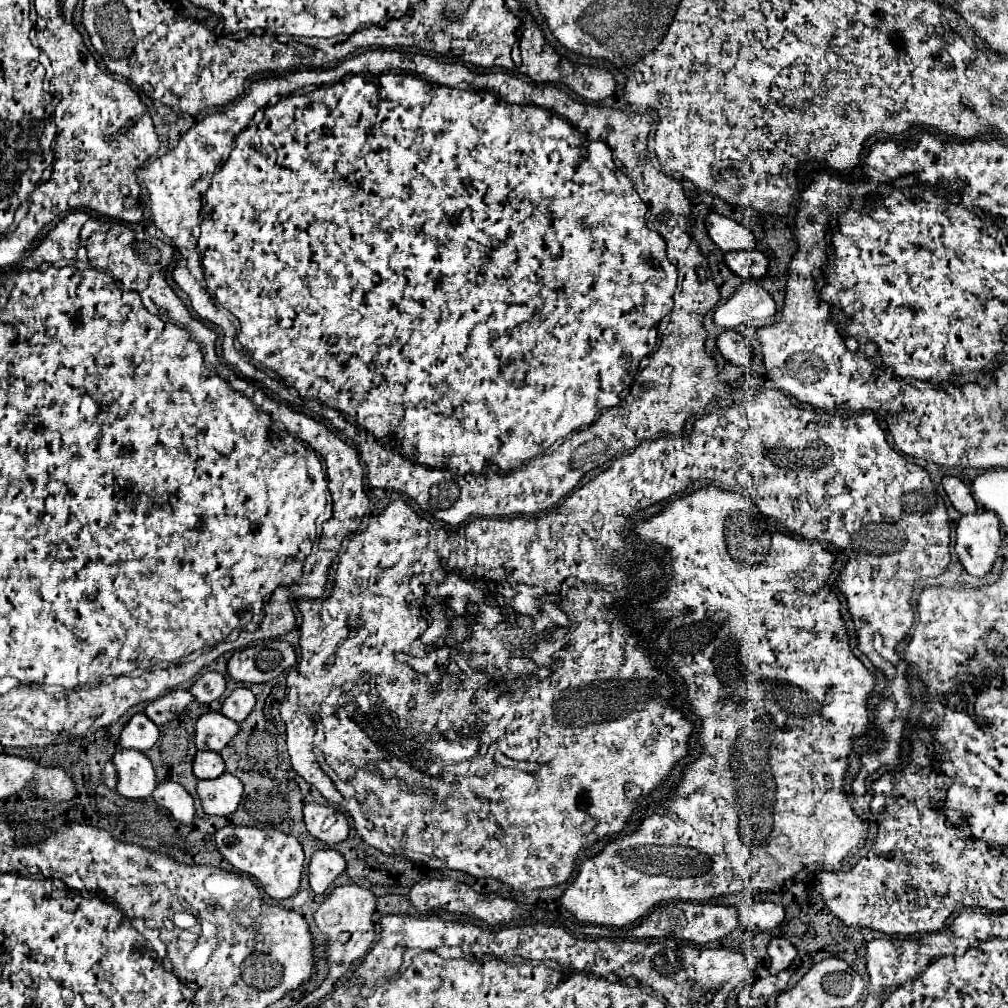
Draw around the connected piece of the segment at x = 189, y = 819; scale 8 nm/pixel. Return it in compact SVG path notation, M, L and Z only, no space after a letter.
M173 781L159 783L153 793L153 799L161 807L165 807L179 823L189 825L195 821L195 803L183 785L173 783Z

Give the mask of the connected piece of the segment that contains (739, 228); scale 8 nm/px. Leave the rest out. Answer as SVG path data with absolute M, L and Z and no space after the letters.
M711 213L707 217L705 225L707 225L709 237L725 253L727 251L749 251L749 249L755 249L753 235L743 225L731 221L731 219L723 217L723 215Z

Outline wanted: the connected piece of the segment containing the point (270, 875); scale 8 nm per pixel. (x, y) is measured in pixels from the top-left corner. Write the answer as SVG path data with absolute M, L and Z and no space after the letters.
M227 825L215 833L217 849L241 873L251 875L273 899L287 899L297 893L303 873L303 847L293 835L285 835L273 827L239 827Z

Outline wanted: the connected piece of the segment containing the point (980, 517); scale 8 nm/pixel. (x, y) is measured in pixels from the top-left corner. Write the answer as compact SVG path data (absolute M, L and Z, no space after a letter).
M991 511L963 515L957 523L955 551L961 565L973 577L985 577L999 559L999 519Z

